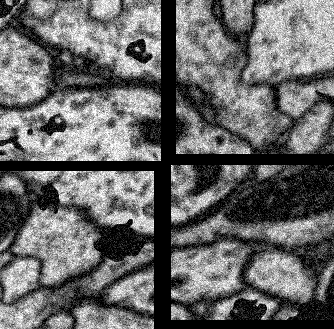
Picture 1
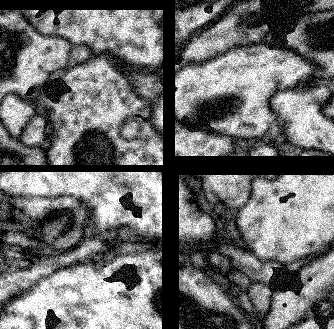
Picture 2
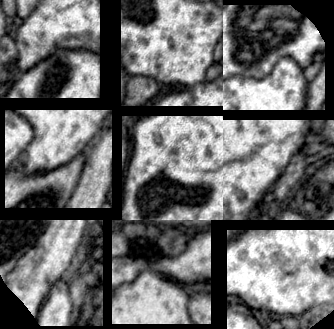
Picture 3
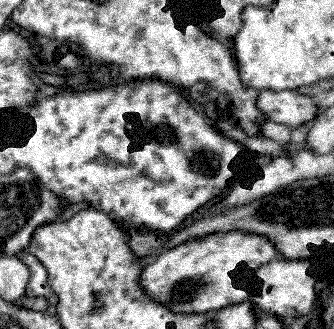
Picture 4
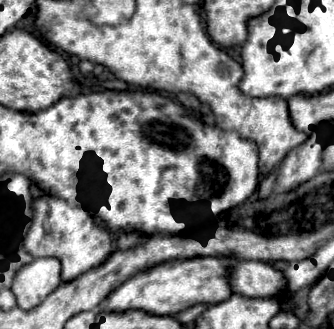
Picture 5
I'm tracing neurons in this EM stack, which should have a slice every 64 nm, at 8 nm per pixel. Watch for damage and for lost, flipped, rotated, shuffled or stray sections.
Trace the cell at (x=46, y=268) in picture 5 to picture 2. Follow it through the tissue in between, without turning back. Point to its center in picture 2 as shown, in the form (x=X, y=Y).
(x=35, y=133)

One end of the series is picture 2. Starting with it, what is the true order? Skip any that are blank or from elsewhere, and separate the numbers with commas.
2, 3, 4, 1, 5

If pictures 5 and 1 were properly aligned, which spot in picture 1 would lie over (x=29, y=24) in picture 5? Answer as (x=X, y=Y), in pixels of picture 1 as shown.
(x=26, y=23)

